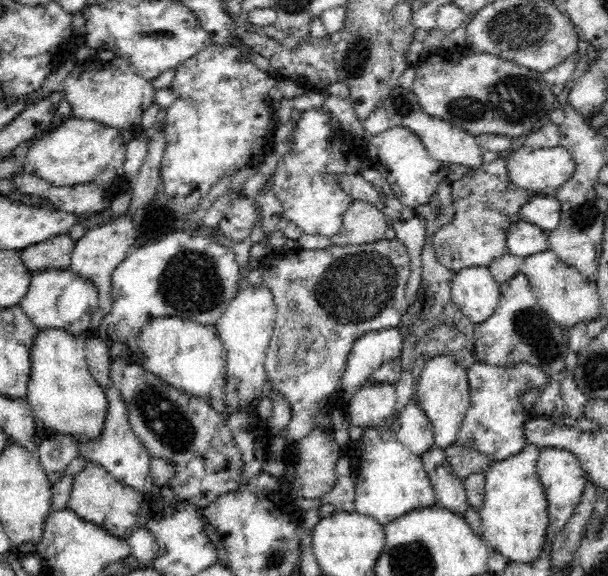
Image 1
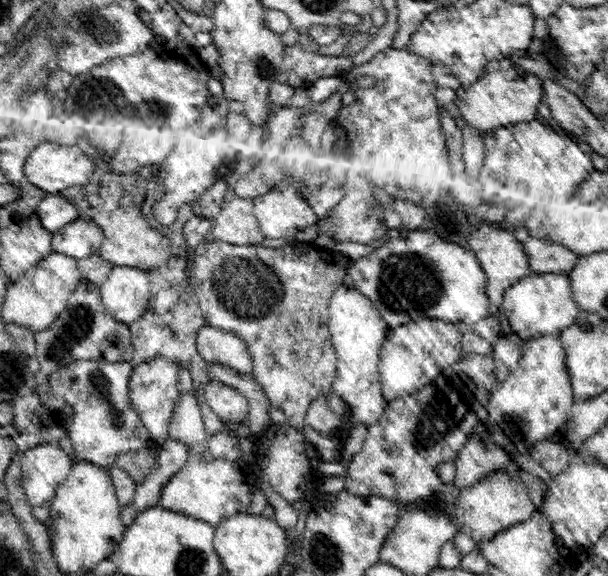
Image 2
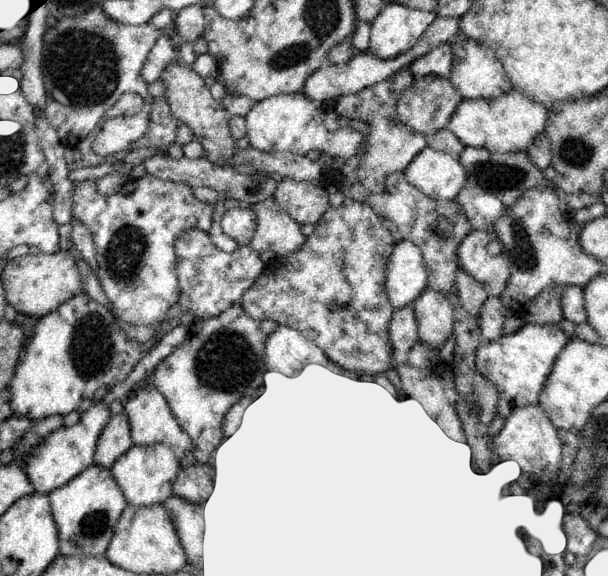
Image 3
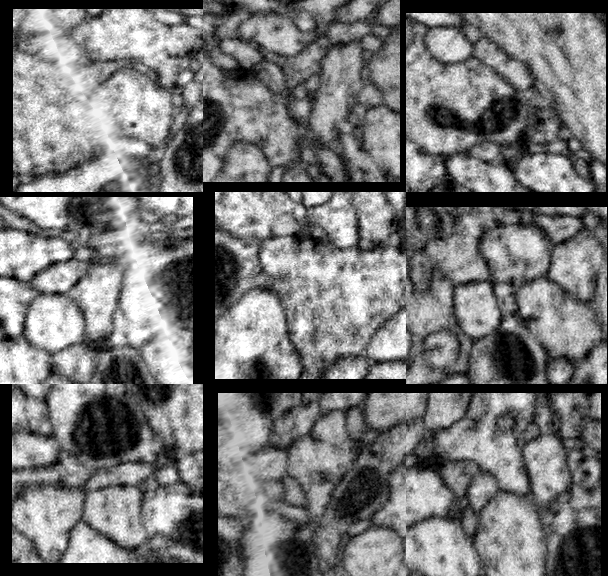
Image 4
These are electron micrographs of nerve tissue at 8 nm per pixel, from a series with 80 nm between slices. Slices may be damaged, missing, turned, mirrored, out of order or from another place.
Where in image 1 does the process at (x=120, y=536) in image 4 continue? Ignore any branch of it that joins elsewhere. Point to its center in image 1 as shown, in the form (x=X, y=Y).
(x=96, y=496)

